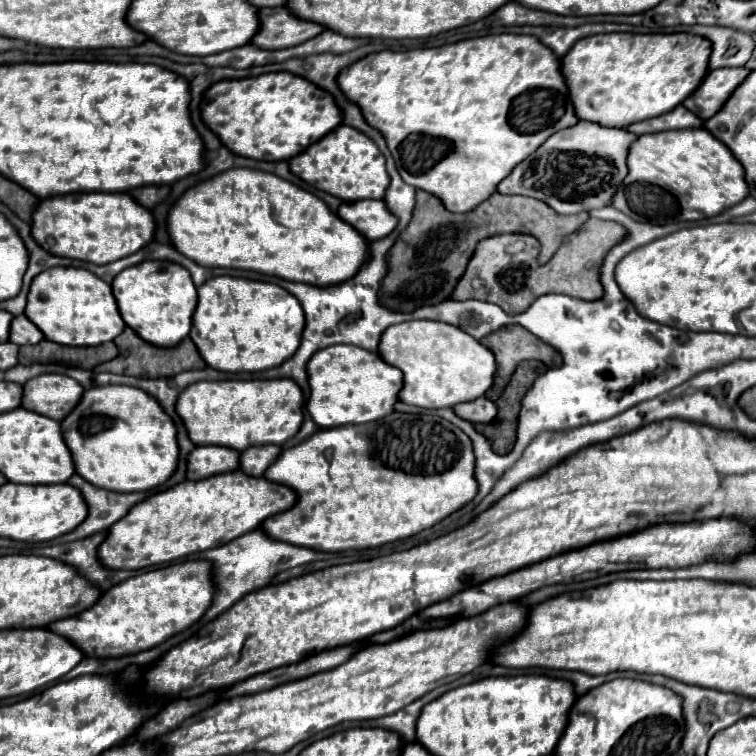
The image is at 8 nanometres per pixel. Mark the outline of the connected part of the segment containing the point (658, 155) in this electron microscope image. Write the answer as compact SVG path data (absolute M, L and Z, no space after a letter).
M704 128L644 134L628 148L626 166L628 174L610 206L638 222L668 224L716 216L748 196L742 164Z

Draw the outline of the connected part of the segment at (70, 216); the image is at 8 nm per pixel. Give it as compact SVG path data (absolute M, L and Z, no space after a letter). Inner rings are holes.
M86 192L42 198L32 212L32 238L36 244L54 256L66 256L94 264L108 264L138 252L152 240L152 232L152 214L132 200L132 196L120 192Z

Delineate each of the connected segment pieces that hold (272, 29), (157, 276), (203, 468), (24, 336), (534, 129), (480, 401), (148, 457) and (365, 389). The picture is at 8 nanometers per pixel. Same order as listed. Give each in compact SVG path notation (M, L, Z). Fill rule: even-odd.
M286 6L260 10L260 32L252 40L254 46L264 50L280 50L298 46L324 32L322 24L296 18Z
M168 260L140 262L114 278L112 292L124 322L146 342L168 348L180 344L188 336L196 308L196 286L184 266Z
M196 446L188 456L188 480L202 480L214 474L240 468L240 450L226 446Z
M18 314L14 316L12 324L10 324L10 340L18 346L22 344L38 344L44 338L44 334L40 332L40 328L36 328L36 324L32 324L28 320L26 314Z
M492 34L492 36L468 38L468 40L462 40L456 44L446 44L440 48L422 48L422 50L406 50L406 52L392 52L392 50L374 52L374 54L364 56L356 64L350 64L350 68L346 66L336 76L336 82L338 82L340 90L344 92L344 96L350 102L358 104L364 120L384 136L388 150L392 152L394 160L396 160L396 168L398 168L402 180L414 188L434 194L436 198L440 198L444 202L444 206L450 212L458 212L458 214L470 212L472 208L482 204L492 192L496 192L496 186L500 184L500 180L504 180L512 172L512 168L520 160L524 160L524 156L530 156L540 144L544 144L544 140L548 140L558 130L564 130L564 128L570 128L576 124L576 114L574 114L572 102L568 98L568 88L566 88L564 76L560 72L560 60L556 56L552 56L552 50L546 48L534 36L518 36L518 34Z
M484 396L472 400L472 402L462 402L462 404L456 404L454 406L454 412L468 420L468 422L474 422L474 424L486 424L486 422L492 422L494 416L496 416L496 404Z
M96 386L84 392L80 404L62 420L64 436L72 456L76 456L76 472L90 484L112 492L144 492L164 484L178 466L178 440L174 420L164 412L154 396L134 386Z
M348 344L328 346L318 350L308 362L310 398L306 408L320 428L374 422L394 412L398 392L404 386L402 378L396 366L390 366L374 352Z

